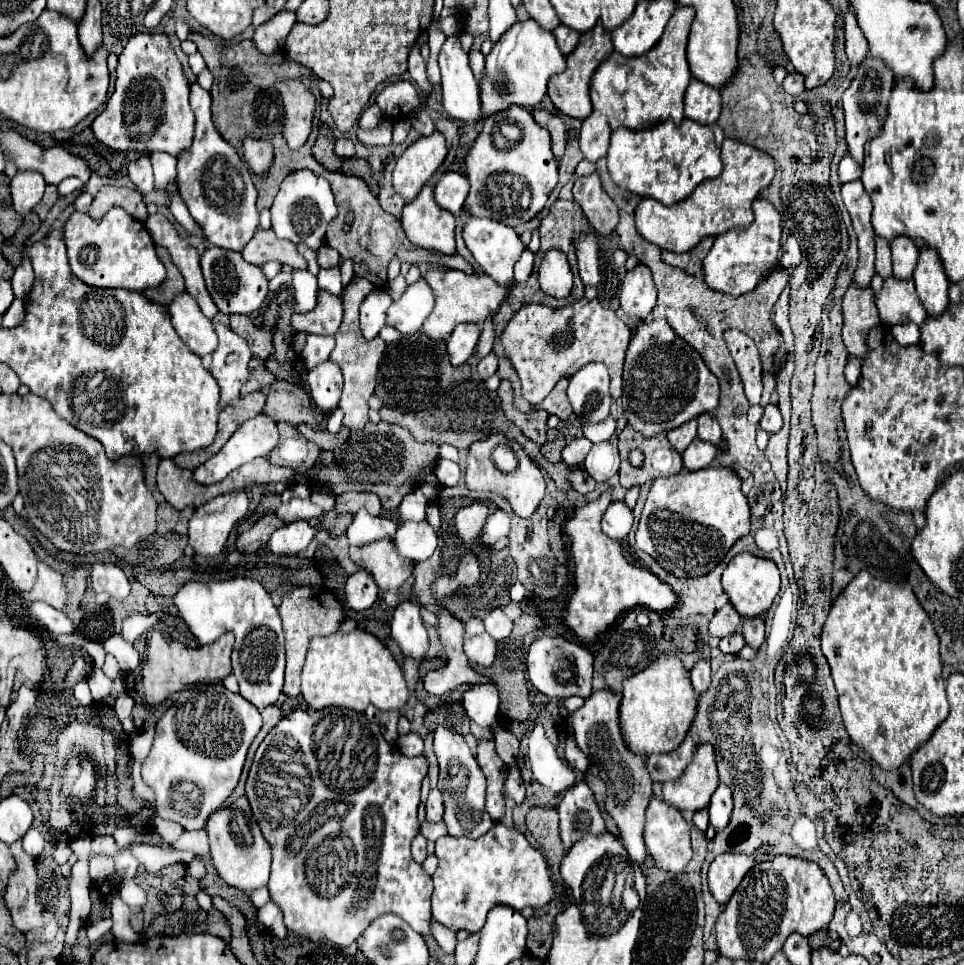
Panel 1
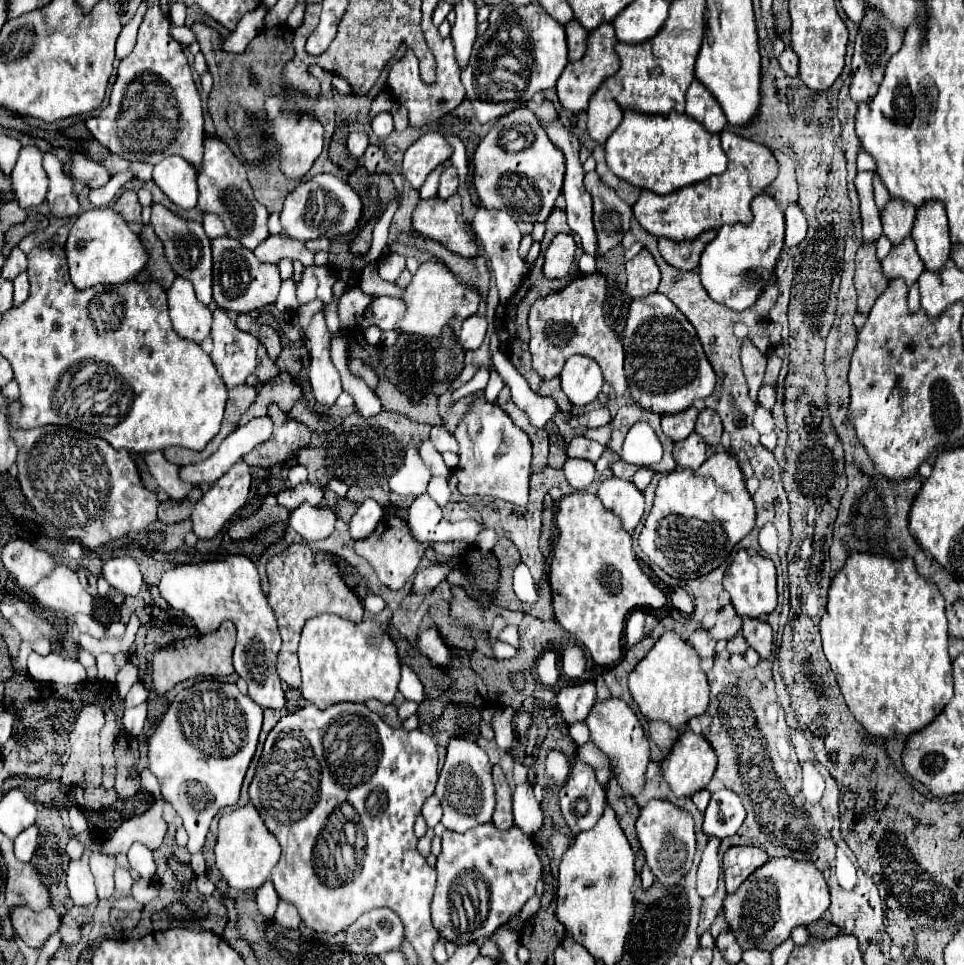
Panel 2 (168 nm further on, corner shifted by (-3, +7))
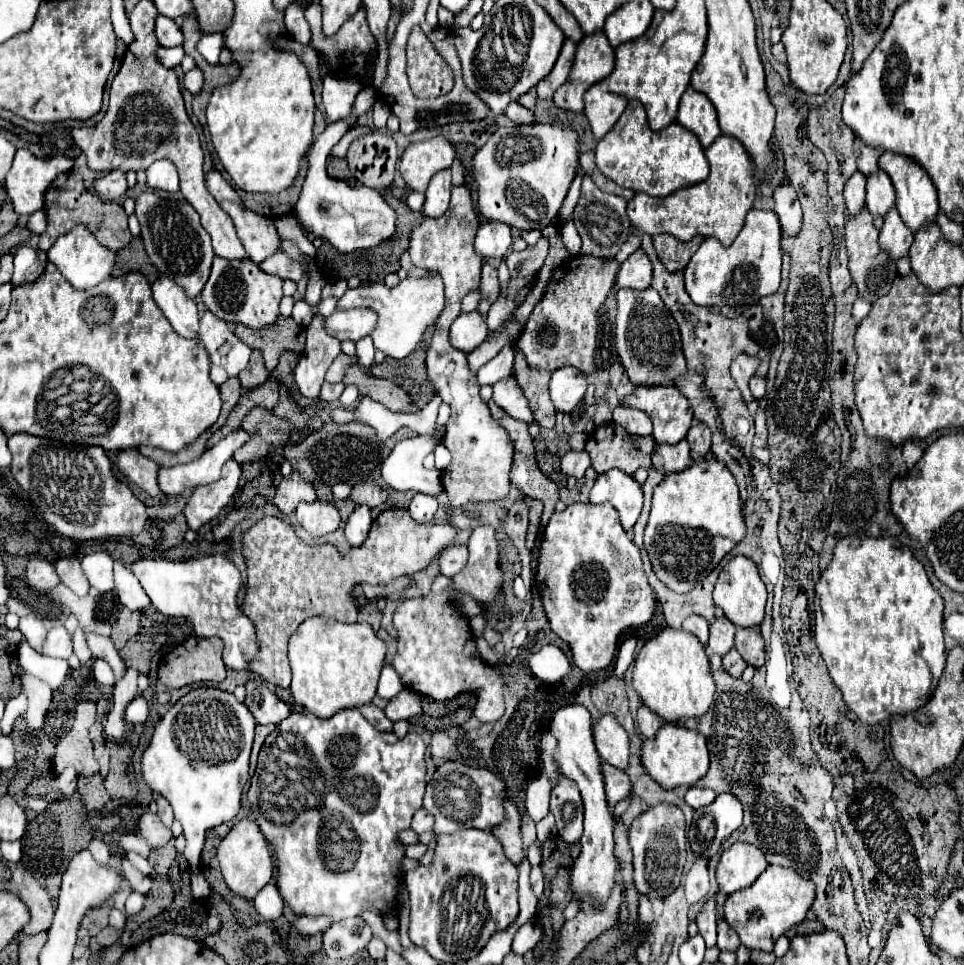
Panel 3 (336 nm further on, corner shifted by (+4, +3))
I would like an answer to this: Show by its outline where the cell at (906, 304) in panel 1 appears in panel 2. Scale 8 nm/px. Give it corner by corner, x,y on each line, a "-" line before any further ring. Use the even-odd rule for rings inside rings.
911,236
905,238
905,242
901,242
901,246
893,246
881,264
883,264
883,272
889,280
903,278
907,282
907,286
917,282
923,272
923,262
915,250
915,242

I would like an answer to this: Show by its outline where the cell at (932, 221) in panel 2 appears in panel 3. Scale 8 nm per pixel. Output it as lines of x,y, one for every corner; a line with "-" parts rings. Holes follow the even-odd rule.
882,154
878,158
878,168
888,172
888,176
892,178
896,194
898,194
896,208
898,208
904,224
914,234
924,230
928,224
936,222
940,206
938,206
938,196
936,196
934,184
930,182
930,178
926,178
926,174
922,174
922,170
918,170
918,166
914,166
914,162
906,162
906,158
898,158
898,154

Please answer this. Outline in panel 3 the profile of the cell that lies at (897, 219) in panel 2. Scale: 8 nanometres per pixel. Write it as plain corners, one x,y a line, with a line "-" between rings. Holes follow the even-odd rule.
878,170
868,178
866,184
866,208
872,218
886,218
886,214
896,206
896,190
886,172

